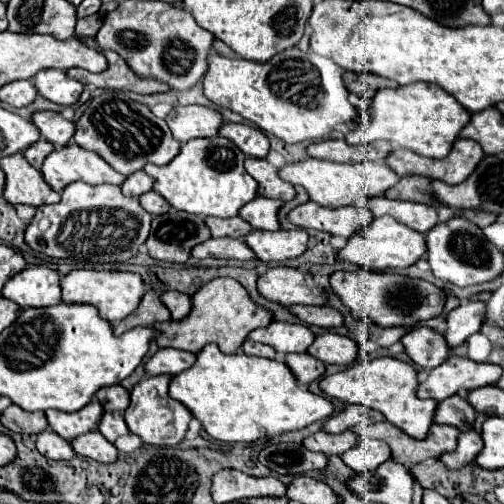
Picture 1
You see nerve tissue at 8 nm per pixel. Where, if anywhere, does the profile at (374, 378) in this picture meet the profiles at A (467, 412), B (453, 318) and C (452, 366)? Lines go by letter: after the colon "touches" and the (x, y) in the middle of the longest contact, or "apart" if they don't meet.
A: touches (434, 413)
B: apart
C: touches (423, 398)

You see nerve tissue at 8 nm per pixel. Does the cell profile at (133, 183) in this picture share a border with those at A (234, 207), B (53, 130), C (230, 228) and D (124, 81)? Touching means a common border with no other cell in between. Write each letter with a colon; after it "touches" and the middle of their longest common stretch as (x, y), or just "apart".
A: touches (150, 176)
B: apart
C: apart
D: apart

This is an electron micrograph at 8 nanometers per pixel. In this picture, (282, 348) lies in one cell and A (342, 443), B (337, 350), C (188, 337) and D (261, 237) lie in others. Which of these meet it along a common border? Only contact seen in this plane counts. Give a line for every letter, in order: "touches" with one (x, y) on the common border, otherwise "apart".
A: apart
B: touches (310, 344)
C: touches (258, 328)
D: apart

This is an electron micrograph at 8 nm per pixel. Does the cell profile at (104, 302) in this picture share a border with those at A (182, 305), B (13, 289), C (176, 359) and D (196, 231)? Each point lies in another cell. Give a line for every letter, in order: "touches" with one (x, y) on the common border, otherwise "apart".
A: apart
B: touches (60, 290)
C: apart
D: apart

